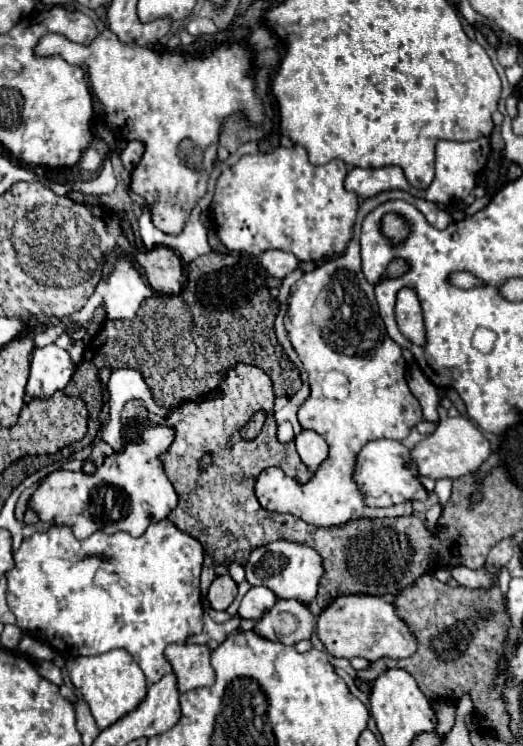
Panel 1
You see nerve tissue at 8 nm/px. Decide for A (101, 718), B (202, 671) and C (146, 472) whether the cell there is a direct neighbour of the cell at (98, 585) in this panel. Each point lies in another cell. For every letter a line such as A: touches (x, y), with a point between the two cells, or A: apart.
A: touches (113, 649)
B: touches (164, 654)
C: touches (107, 533)

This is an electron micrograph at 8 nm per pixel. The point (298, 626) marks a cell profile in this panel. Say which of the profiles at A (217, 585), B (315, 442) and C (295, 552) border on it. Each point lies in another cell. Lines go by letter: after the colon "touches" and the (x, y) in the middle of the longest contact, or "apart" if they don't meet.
A: apart
B: apart
C: touches (296, 599)

